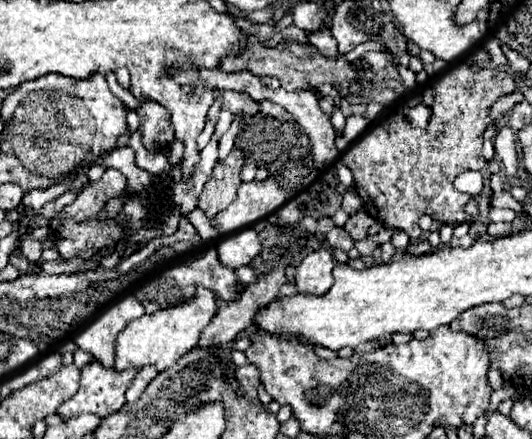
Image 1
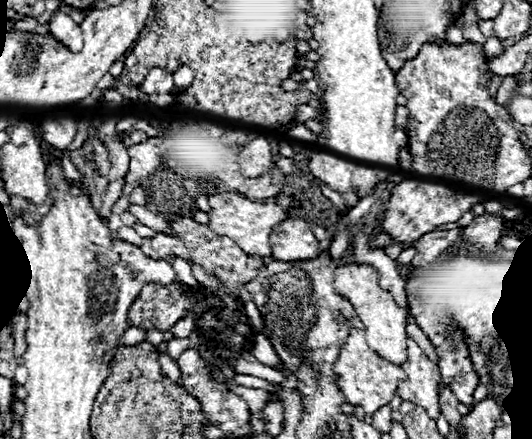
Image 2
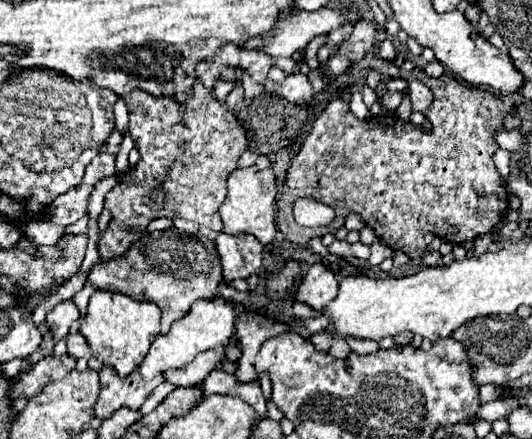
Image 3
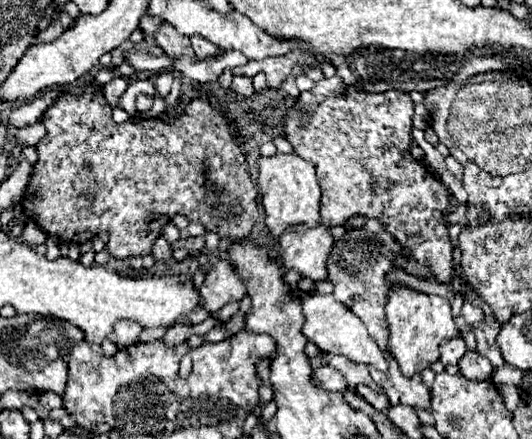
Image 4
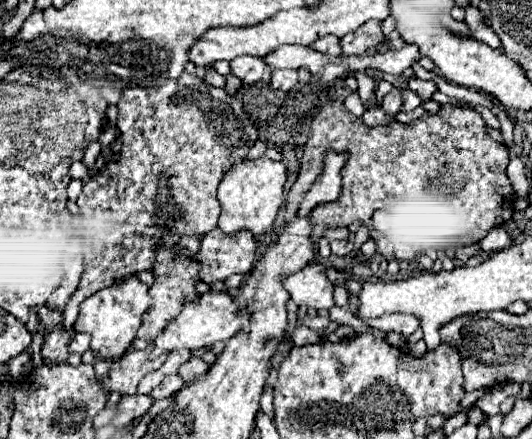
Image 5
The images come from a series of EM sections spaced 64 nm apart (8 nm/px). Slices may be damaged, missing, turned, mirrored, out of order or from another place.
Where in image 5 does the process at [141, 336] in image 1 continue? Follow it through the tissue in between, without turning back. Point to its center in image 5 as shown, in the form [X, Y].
[213, 318]

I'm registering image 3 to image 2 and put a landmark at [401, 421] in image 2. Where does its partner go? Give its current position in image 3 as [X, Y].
[78, 376]

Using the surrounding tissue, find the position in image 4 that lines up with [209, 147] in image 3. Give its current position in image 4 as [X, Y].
[325, 135]

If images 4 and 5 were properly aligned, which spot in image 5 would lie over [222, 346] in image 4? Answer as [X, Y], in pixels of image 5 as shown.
[307, 348]

